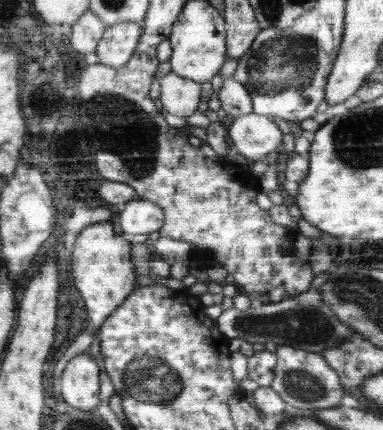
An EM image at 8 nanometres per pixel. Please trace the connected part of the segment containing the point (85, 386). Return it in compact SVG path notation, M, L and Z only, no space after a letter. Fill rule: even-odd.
M89 349L69 359L61 377L61 397L66 403L82 410L97 409L99 365Z

